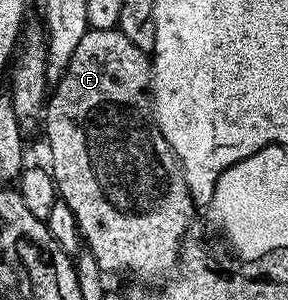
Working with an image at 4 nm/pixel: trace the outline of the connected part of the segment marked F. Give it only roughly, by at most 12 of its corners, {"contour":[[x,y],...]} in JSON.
{"contour":[[90,28],[43,115],[102,273],[160,281],[195,211],[150,57]]}

